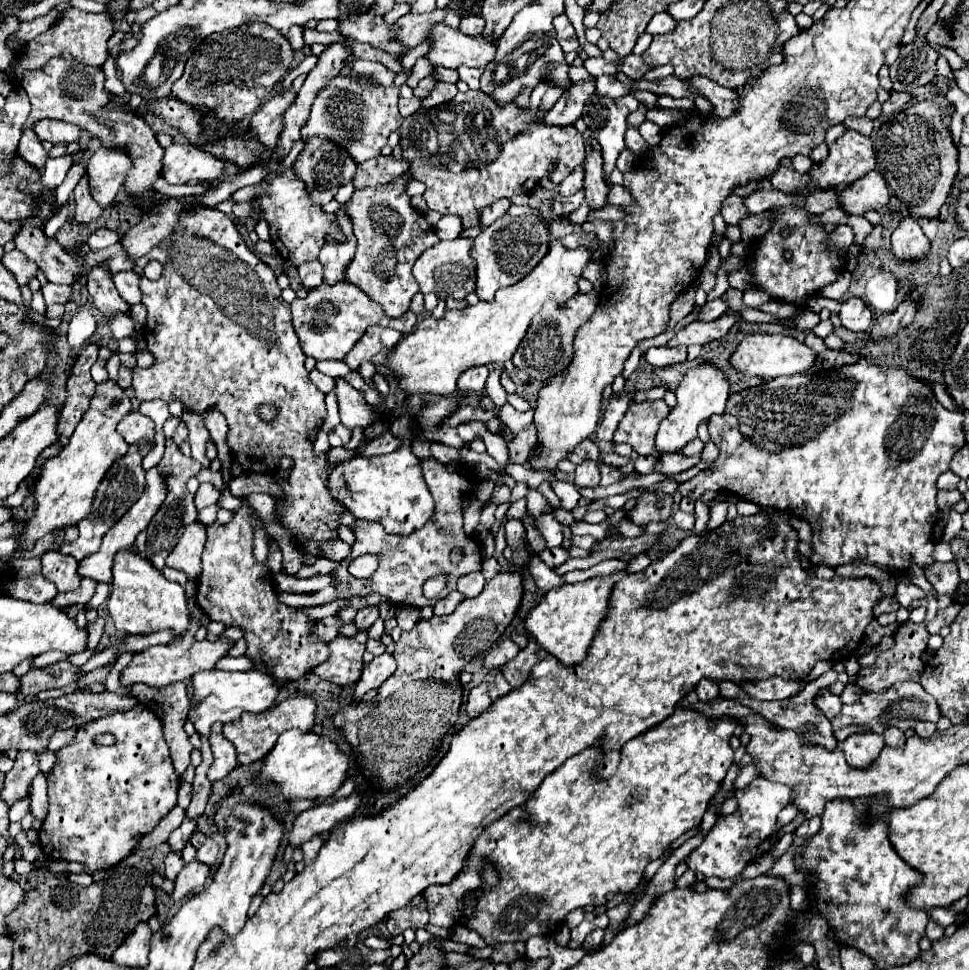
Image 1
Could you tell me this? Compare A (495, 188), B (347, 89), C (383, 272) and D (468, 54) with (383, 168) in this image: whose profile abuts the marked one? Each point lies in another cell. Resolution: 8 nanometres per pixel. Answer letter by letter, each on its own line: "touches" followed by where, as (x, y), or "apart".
A: touches (409, 162)
B: touches (369, 159)
C: touches (381, 184)
D: apart

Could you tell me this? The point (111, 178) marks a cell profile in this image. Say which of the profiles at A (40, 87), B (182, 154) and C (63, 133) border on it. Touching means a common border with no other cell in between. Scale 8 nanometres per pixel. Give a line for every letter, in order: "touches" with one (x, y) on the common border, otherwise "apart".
A: touches (127, 156)
B: apart
C: apart

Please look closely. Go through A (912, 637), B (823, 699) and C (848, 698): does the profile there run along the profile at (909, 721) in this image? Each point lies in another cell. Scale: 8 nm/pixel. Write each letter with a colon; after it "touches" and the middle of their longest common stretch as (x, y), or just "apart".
A: touches (893, 685)
B: touches (838, 713)
C: touches (855, 701)

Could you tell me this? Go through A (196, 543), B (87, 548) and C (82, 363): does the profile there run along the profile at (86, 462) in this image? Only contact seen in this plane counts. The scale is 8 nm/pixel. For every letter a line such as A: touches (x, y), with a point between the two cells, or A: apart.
A: apart
B: touches (99, 483)
C: touches (86, 411)

